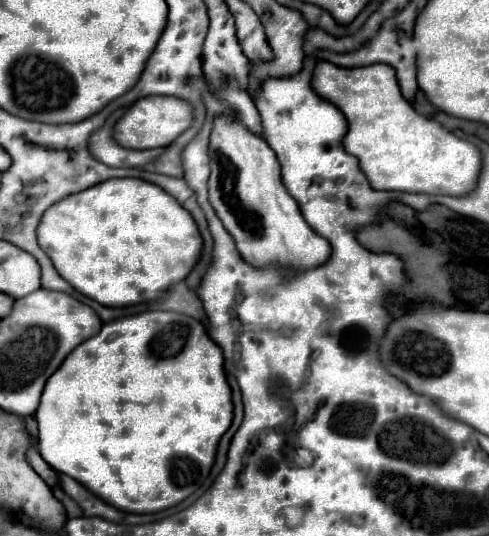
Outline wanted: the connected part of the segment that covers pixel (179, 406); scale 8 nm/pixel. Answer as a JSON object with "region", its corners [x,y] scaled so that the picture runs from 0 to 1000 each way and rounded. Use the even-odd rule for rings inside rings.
{"region":[[[331,578],[290,582],[278,590],[262,590],[262,593],[245,593],[245,597],[213,604],[204,623],[188,627],[184,634],[168,638],[155,653],[147,653],[147,660],[139,660],[139,668],[127,675],[127,683],[115,690],[115,698],[106,698],[106,705],[98,705],[86,743],[82,743],[82,757],[74,765],[78,836],[82,836],[86,854],[110,877],[139,884],[143,892],[151,892],[155,899],[176,907],[188,922],[196,922],[204,933],[229,940],[233,948],[241,948],[249,955],[270,955],[270,959],[315,959],[315,955],[327,955],[327,951],[368,940],[425,892],[429,873],[442,854],[446,825],[474,791],[474,761],[479,761],[474,735],[470,735],[470,720],[466,720],[462,698],[458,698],[454,653],[450,653],[450,646],[442,646],[429,634],[413,601],[405,601],[380,586],[364,586],[364,582],[331,582]]]}

